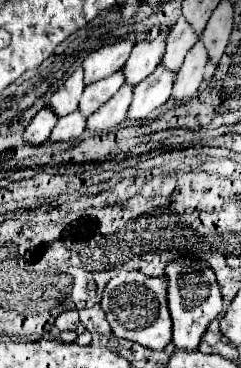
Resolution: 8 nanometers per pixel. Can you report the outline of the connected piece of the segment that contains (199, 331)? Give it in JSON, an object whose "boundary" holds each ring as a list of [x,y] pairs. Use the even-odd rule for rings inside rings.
{"boundary":[[[182,255],[170,261],[164,269],[168,279],[168,309],[172,317],[172,343],[176,349],[196,349],[210,321],[222,311],[224,301],[212,267],[198,257]]]}

